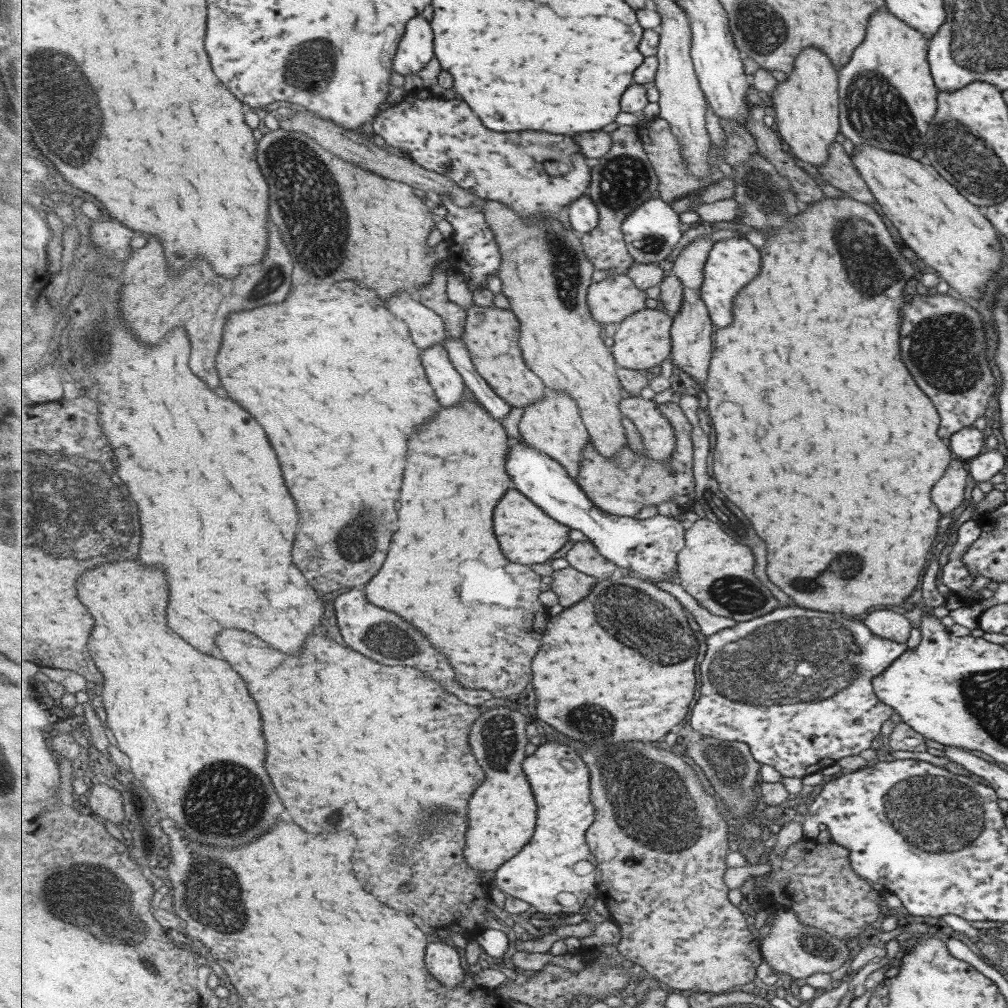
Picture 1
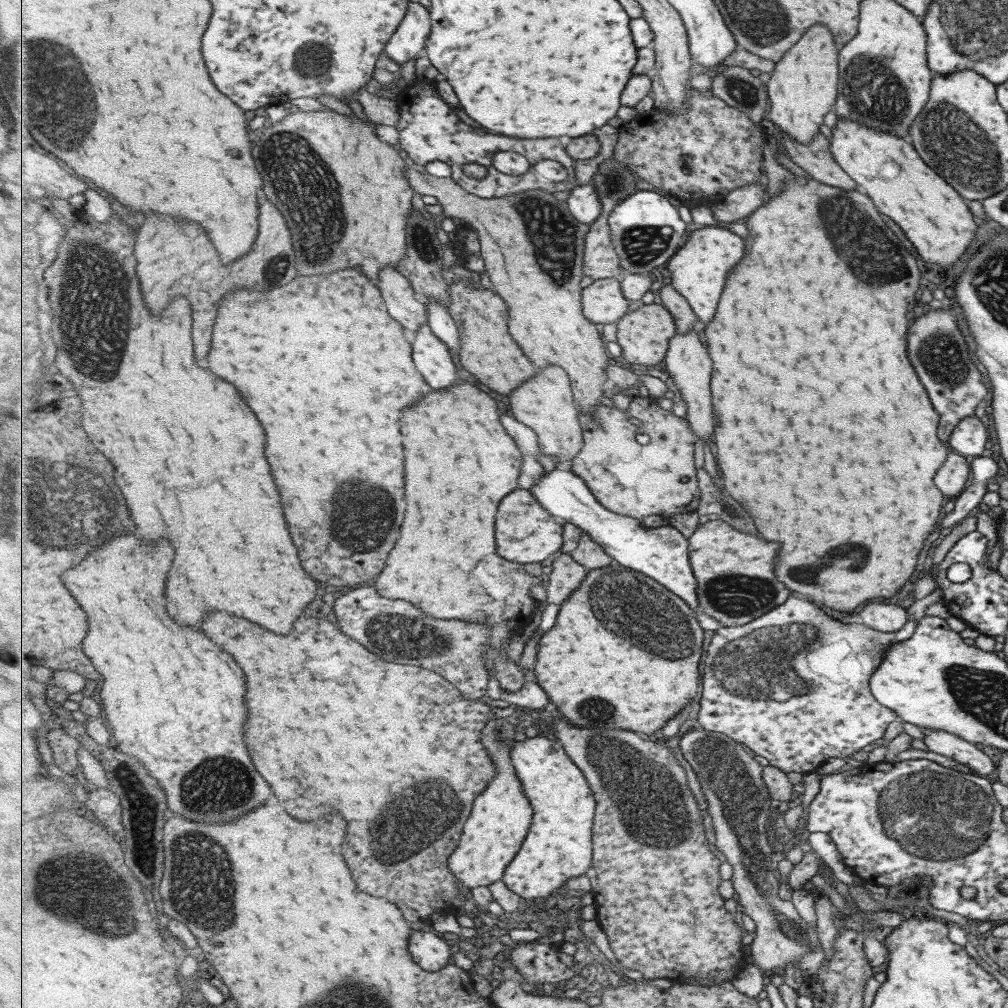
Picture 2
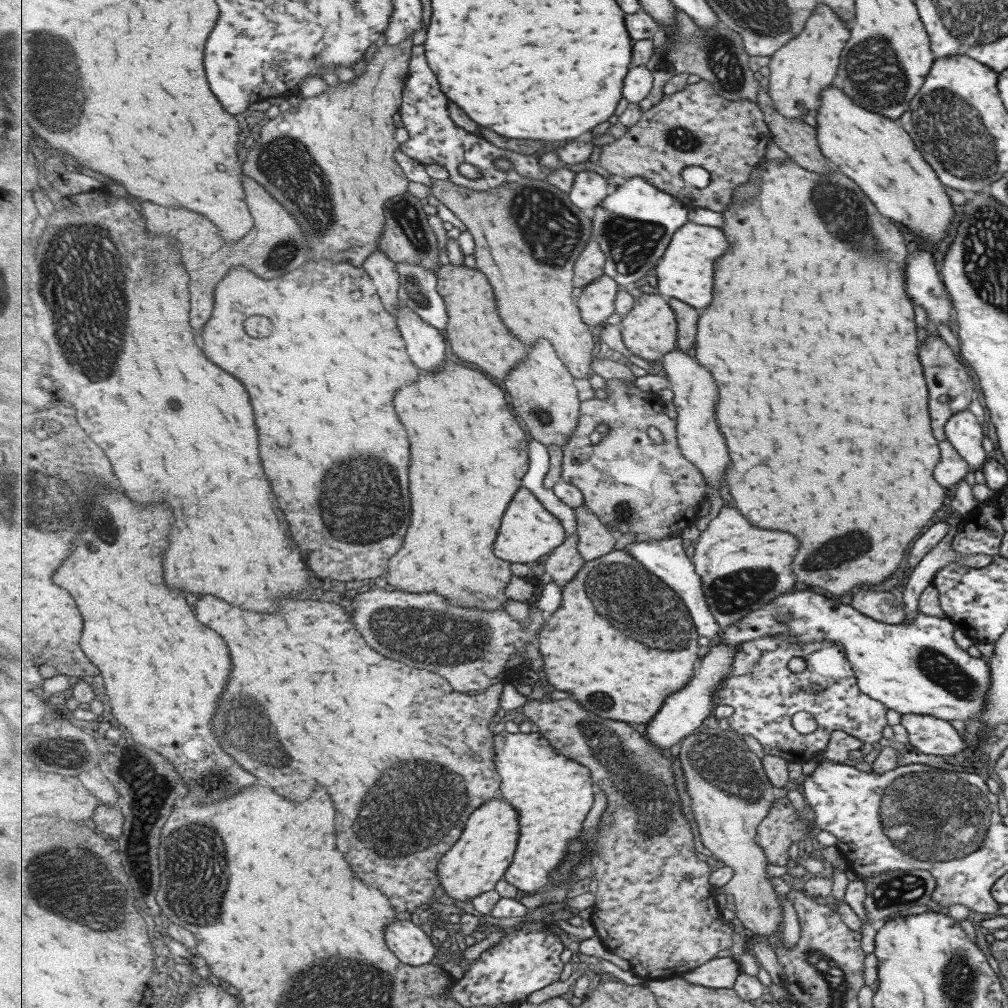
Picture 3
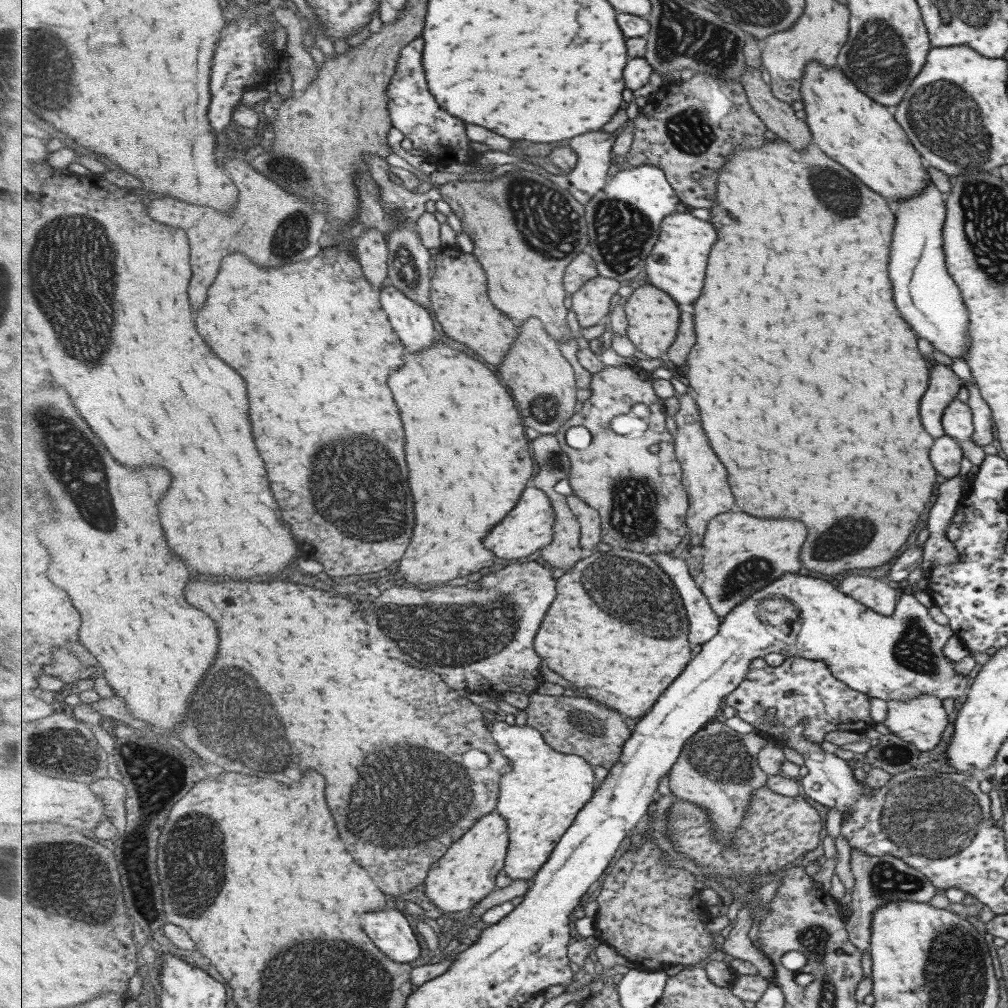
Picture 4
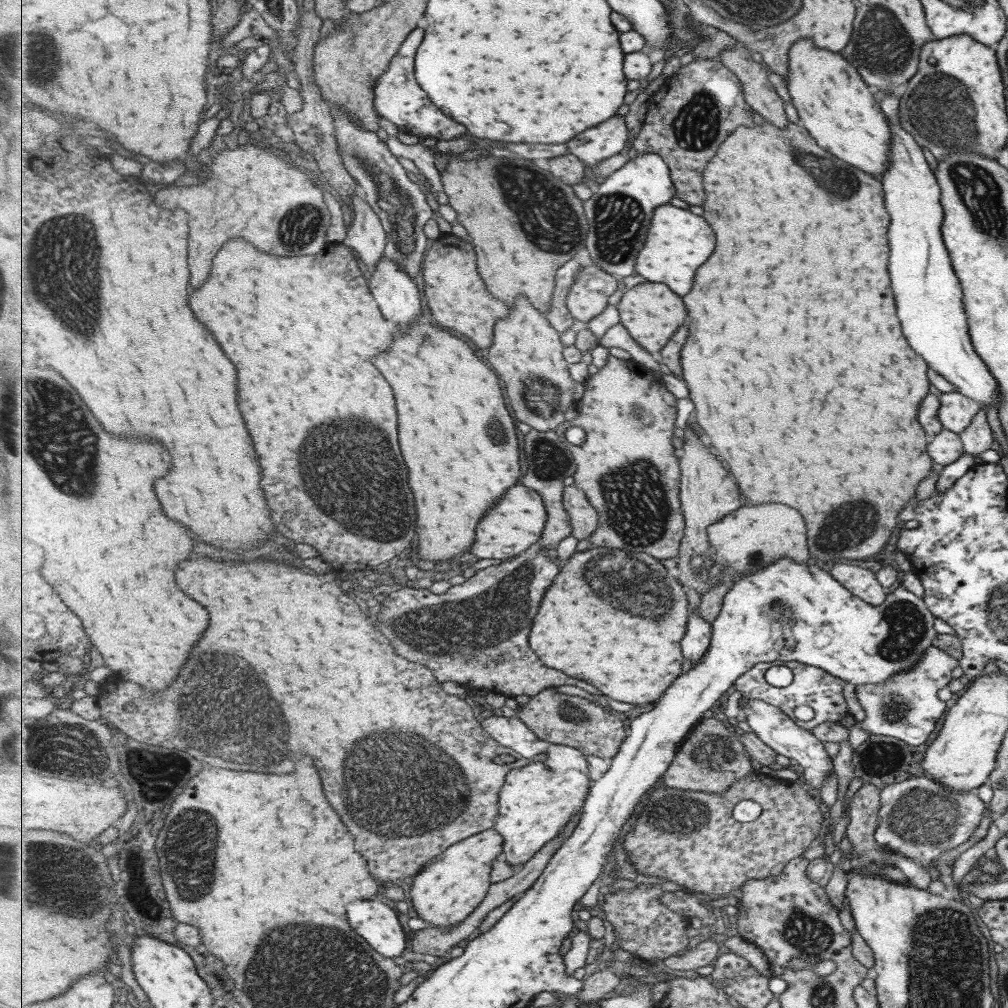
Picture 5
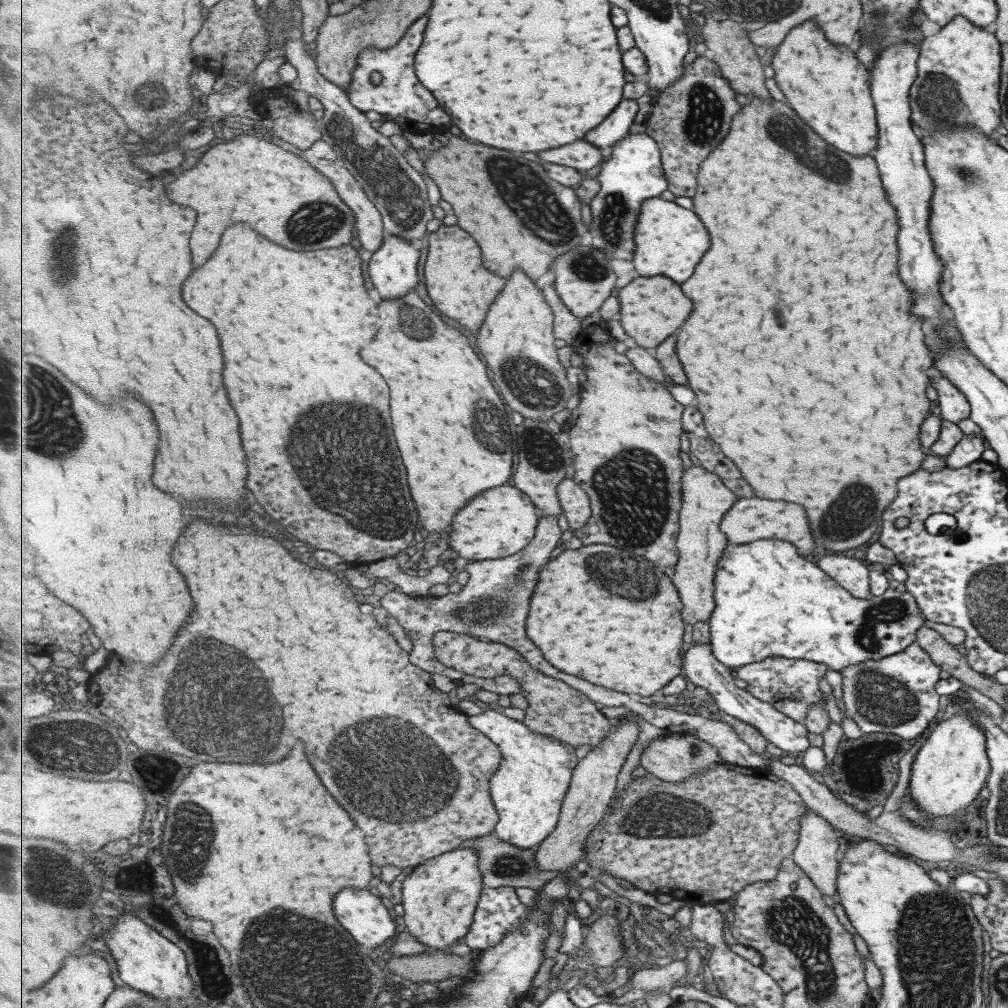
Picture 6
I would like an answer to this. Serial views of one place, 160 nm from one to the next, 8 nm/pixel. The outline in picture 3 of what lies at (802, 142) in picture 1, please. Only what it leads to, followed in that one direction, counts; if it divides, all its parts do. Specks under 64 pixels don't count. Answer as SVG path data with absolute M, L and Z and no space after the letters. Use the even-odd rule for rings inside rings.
M819 4L819 12L806 20L802 31L771 57L770 75L765 86L770 91L779 114L788 119L803 120L809 110L817 111L821 107L821 92L835 78L839 54L842 54L841 48L848 38L849 31L845 22L836 13L833 14L831 8Z

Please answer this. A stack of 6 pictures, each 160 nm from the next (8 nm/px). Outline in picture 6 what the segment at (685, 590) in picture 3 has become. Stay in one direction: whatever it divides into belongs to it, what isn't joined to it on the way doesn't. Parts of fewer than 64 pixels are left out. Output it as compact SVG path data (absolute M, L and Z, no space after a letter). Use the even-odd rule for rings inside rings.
M710 644L691 645L684 655L683 675L694 685L705 688L716 701L721 713L727 713L739 720L751 723L757 730L760 730L768 742L784 752L786 759L792 760L794 754L803 752L809 746L806 737L808 730L803 723L785 716L775 705L753 696L747 688L741 689L735 686L731 668L714 655Z

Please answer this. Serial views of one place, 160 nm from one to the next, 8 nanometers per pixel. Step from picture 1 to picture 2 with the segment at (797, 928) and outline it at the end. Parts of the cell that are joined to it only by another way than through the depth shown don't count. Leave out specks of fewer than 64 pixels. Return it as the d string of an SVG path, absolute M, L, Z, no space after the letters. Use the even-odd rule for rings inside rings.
M701 728L699 731L686 733L679 741L681 752L693 768L704 792L707 811L713 821L716 847L725 857L726 862L733 865L734 892L738 894L738 904L742 906L741 913L749 916L756 923L755 938L751 943L751 954L755 965L771 972L782 971L788 963L799 968L802 956L813 951L816 946L817 933L797 915L791 901L779 899L779 880L775 878L771 866L774 852L769 846L765 826L771 815L771 794L764 781L764 767L755 760L754 753L746 744L737 742L729 735L722 732L708 731Z

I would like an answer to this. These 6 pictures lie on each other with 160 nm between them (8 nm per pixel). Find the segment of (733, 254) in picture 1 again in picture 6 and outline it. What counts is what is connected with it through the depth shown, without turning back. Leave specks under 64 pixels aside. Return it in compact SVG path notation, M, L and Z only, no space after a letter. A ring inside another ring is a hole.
M660 197L646 200L642 210L643 216L639 216L639 224L637 224L639 228L637 228L634 240L635 244L639 242L639 248L635 250L635 268L637 268L637 272L641 272L641 276L665 274L665 276L673 278L679 284L689 280L691 274L695 272L695 266L701 262L705 252L711 248L711 238L709 238L709 232L707 232L705 224L701 222L701 218L693 210L687 210L675 201L663 200Z

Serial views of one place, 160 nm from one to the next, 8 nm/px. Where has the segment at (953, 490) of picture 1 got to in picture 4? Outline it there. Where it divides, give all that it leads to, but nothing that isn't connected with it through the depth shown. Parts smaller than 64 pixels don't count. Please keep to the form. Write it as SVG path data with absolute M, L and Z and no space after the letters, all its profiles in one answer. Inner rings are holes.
M945 434L933 440L933 446L929 450L929 460L935 468L935 473L945 479L957 476L963 451L955 439Z

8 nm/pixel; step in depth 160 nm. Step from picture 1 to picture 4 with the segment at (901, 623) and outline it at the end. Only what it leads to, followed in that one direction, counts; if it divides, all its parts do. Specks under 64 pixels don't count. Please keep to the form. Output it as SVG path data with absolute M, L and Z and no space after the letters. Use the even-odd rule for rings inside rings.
M847 574L843 576L842 582L837 587L843 591L843 594L850 596L857 602L863 604L864 607L871 609L873 612L878 612L881 616L891 616L897 599L899 597L897 591L887 585L887 582L863 575Z

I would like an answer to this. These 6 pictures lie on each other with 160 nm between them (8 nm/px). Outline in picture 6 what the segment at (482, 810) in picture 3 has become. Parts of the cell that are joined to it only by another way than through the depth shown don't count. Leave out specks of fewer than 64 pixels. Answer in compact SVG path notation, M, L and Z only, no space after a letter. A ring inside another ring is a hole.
M455 849L427 860L402 880L404 924L431 951L456 945L471 930L476 908L486 887L479 854L477 849Z

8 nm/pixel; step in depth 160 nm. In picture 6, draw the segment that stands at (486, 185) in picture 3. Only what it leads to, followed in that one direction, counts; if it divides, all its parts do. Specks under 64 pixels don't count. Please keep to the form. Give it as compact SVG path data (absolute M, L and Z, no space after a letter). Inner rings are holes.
M419 20L419 24L413 24L406 32L406 36L393 48L366 48L366 50L363 50L361 56L359 56L358 67L354 70L353 83L350 84L351 87L349 87L347 91L350 101L363 112L371 112L371 110L374 110L384 115L385 118L393 120L402 130L409 130L415 133L429 131L439 134L441 132L439 132L439 128L435 128L435 126L447 126L447 124L451 124L451 118L449 118L449 114L439 106L437 98L419 82L419 78L417 78L417 74L415 74L415 56L417 56L419 48L423 46L425 32L427 32L427 24L429 24L429 20ZM373 72L379 72L382 75L382 81L379 85L375 86L375 84L371 82Z

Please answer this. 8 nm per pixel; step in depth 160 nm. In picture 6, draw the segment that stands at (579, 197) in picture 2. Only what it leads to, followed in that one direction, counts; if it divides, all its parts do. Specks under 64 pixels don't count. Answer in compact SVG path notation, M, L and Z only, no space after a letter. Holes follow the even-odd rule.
M623 99L617 110L599 126L595 132L589 132L587 140L610 151L617 142L629 136L639 112L639 104L632 99Z

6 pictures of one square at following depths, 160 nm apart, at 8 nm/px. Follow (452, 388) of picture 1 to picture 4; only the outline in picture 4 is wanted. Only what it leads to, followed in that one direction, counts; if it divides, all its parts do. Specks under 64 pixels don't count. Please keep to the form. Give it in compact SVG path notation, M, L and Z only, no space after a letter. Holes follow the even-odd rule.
M388 282L380 292L383 294L383 308L387 308L387 314L409 352L419 352L433 342L439 342L435 335L435 320L423 305Z

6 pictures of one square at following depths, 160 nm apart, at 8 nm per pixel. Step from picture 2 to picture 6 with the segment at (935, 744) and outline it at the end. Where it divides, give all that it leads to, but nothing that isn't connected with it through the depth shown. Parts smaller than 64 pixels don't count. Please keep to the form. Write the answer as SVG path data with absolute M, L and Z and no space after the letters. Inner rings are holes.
M915 642L879 660L867 659L856 665L847 665L839 671L841 714L851 718L862 734L882 732L911 740L921 735L940 706L939 694L934 689L935 684L942 683L940 671Z

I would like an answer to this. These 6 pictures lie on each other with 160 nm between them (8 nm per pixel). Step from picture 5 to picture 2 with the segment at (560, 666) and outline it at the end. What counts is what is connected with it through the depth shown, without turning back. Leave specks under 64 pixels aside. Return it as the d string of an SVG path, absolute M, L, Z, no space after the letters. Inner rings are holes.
M613 562L604 569L589 570L578 590L561 605L553 630L544 633L543 640L539 640L534 669L536 680L551 694L552 702L559 706L563 716L577 726L625 728L653 734L671 722L671 718L681 714L683 708L699 694L699 662L703 656L705 632L686 600L658 580Z

